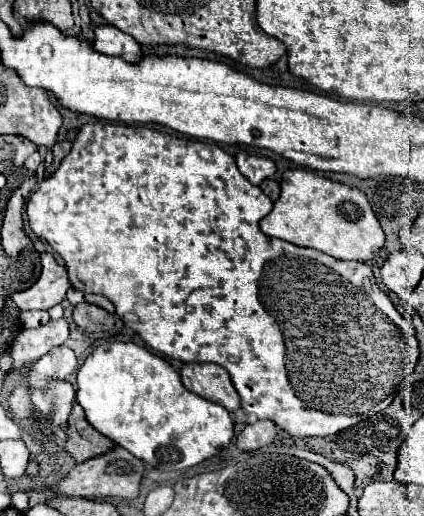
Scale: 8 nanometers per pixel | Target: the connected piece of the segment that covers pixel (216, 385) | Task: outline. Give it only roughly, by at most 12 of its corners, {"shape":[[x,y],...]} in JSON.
{"shape":[[186,363],[188,391],[228,411],[240,397],[224,367]]}

